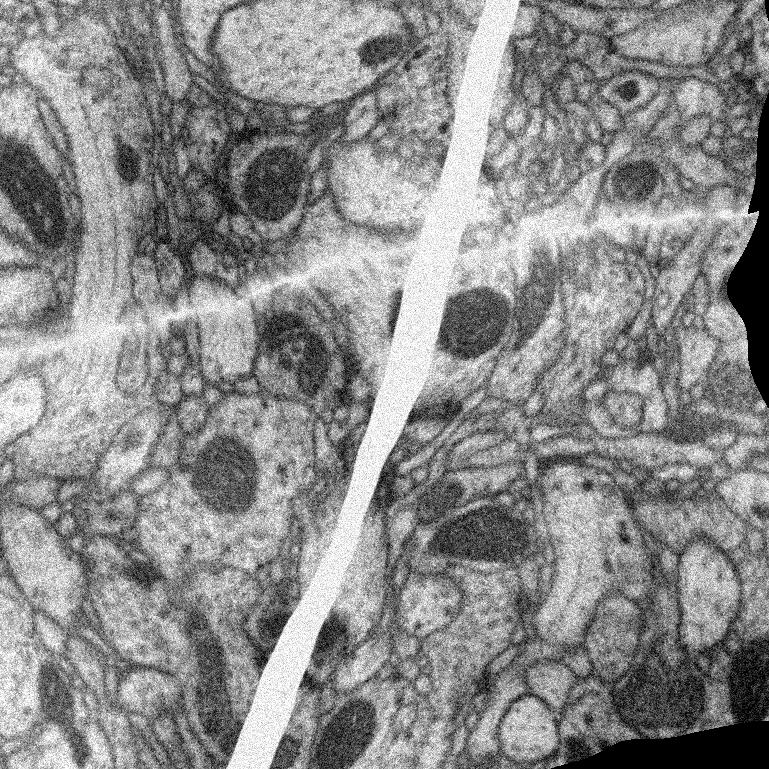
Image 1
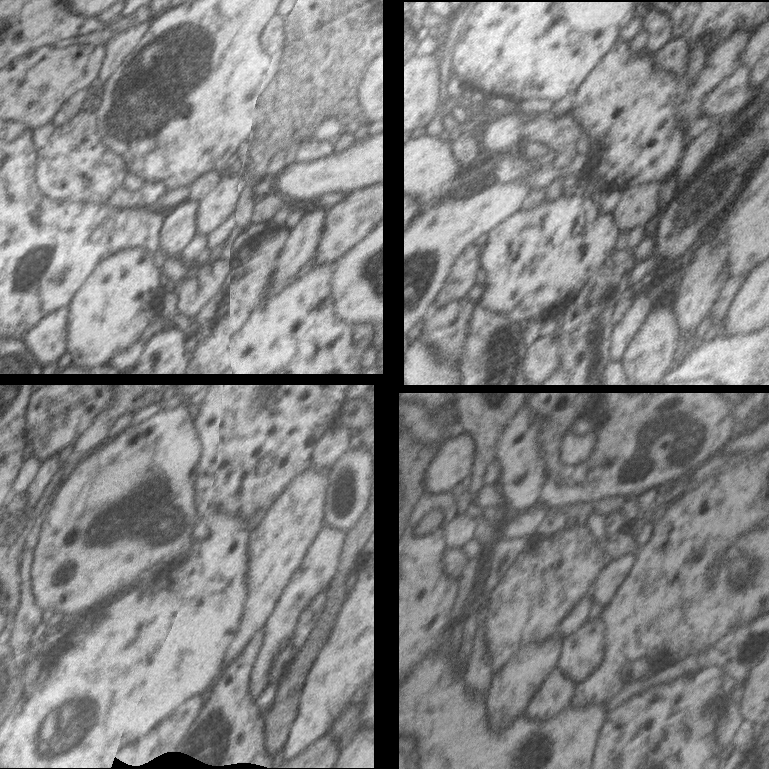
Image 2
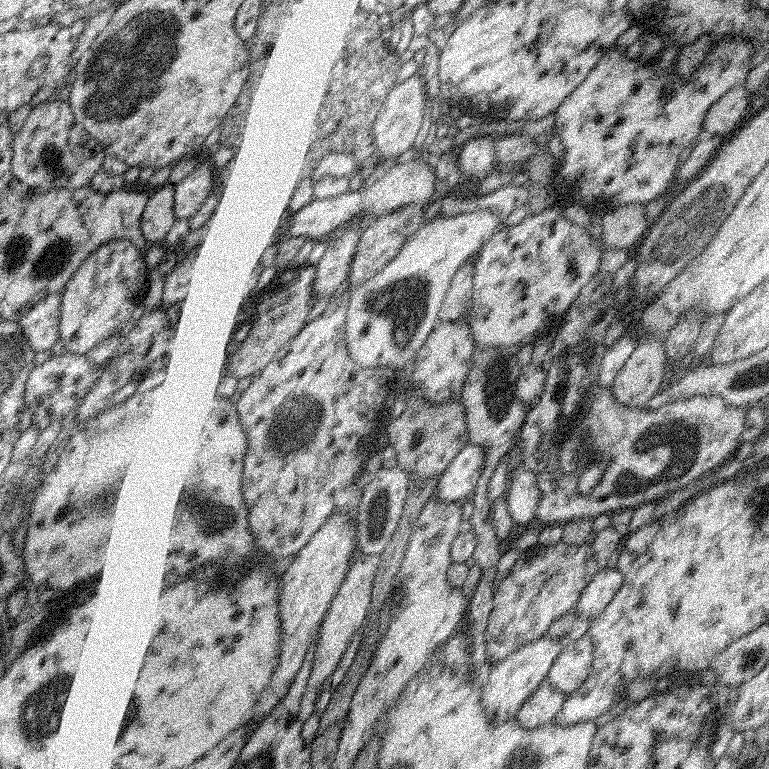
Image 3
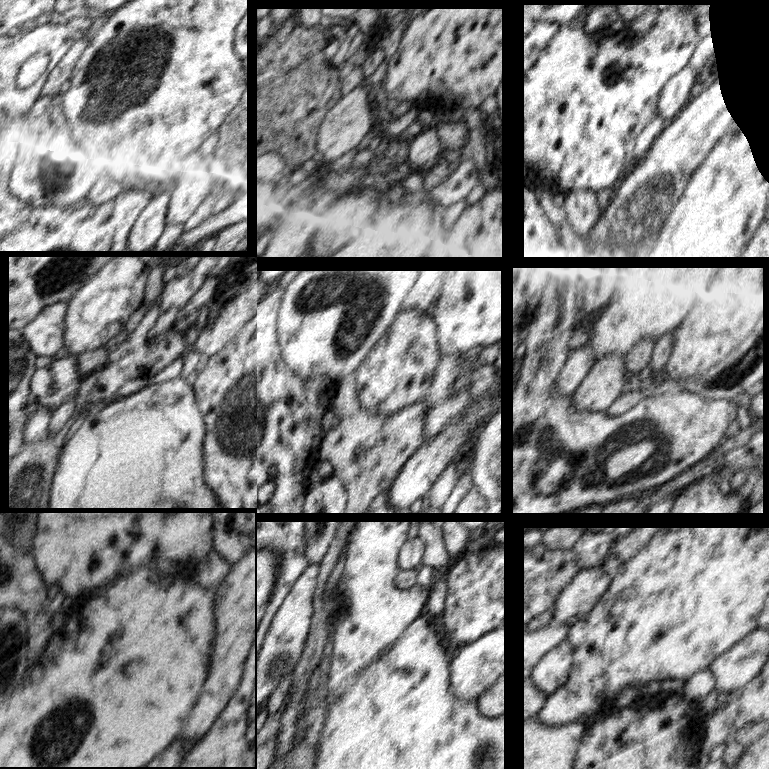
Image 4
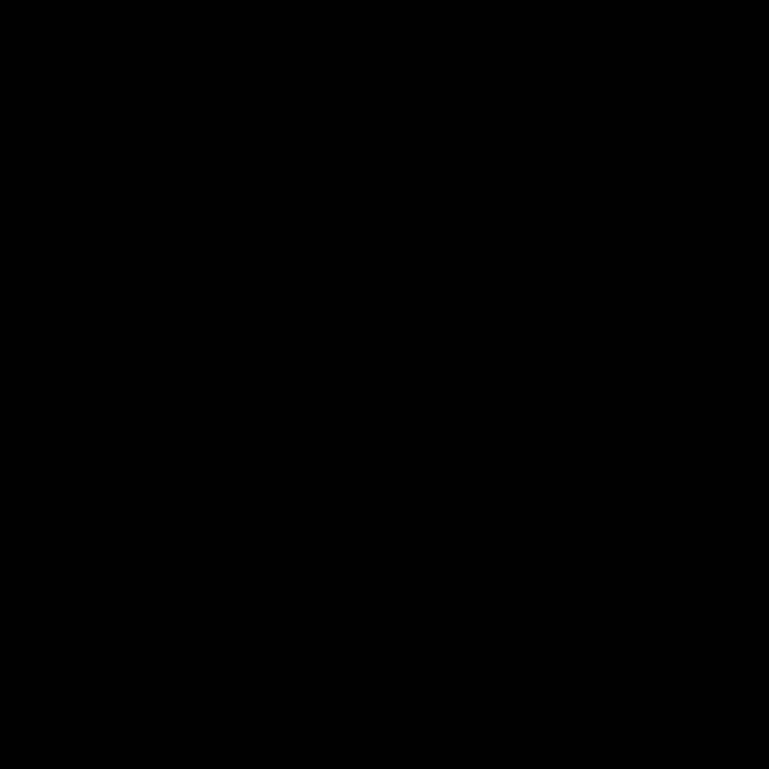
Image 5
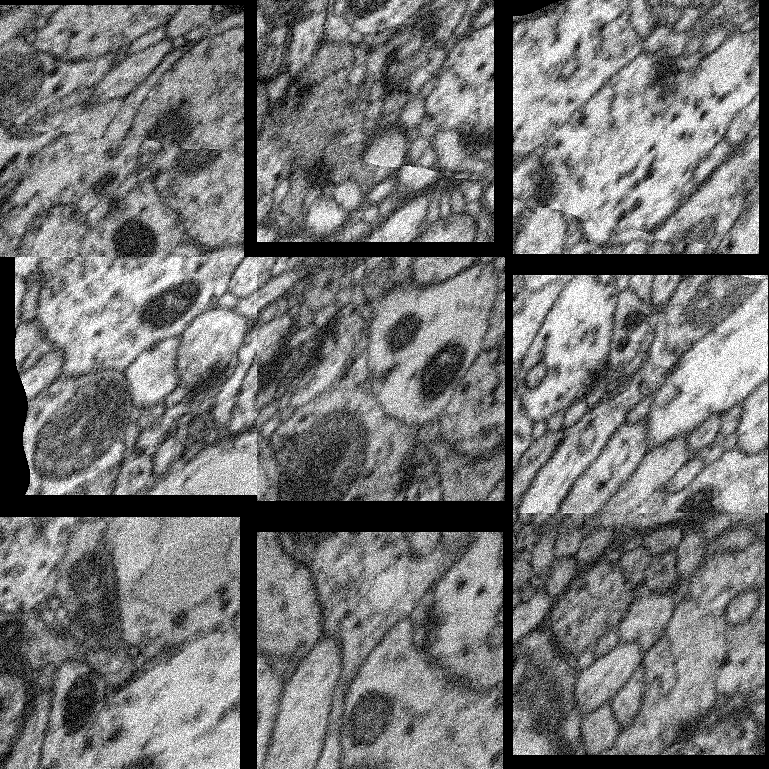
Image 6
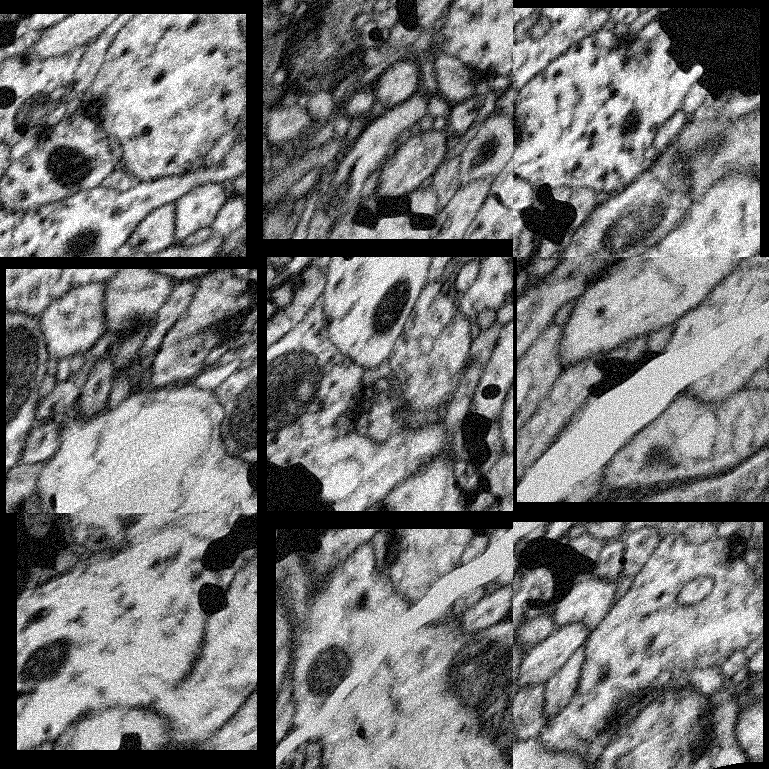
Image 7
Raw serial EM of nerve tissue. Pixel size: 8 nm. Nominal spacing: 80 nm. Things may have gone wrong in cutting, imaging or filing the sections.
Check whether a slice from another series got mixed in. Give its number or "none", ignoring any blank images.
1

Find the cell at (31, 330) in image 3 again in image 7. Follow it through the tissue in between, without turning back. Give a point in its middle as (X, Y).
(72, 325)

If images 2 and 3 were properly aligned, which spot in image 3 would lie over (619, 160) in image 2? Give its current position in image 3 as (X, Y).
(604, 180)

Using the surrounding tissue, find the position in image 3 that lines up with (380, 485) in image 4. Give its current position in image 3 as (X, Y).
(440, 469)

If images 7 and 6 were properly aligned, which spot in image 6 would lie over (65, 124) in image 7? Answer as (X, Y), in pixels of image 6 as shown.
(137, 197)

